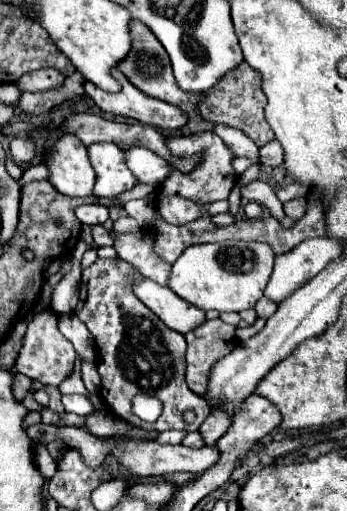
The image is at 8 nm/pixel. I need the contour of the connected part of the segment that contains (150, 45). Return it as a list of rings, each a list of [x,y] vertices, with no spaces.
[[[132,21],[130,33],[132,33],[132,49],[128,51],[128,57],[126,57],[124,61],[120,61],[120,65],[116,65],[116,67],[128,77],[128,81],[130,81],[136,89],[144,91],[146,95],[152,95],[152,97],[156,97],[156,99],[160,99],[160,101],[166,101],[166,103],[172,103],[172,105],[180,107],[180,109],[186,113],[186,117],[188,117],[186,125],[180,127],[180,133],[182,133],[182,135],[194,135],[194,133],[200,133],[200,131],[210,131],[210,129],[214,129],[212,123],[204,121],[204,119],[196,113],[196,105],[198,105],[198,101],[200,101],[200,95],[198,95],[198,93],[184,93],[184,91],[178,89],[176,81],[174,81],[172,67],[170,67],[170,57],[168,57],[166,49],[162,47],[162,43],[148,31],[148,27],[146,27],[144,23],[140,23],[140,21]]]

